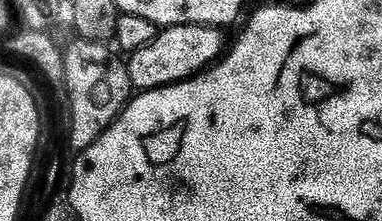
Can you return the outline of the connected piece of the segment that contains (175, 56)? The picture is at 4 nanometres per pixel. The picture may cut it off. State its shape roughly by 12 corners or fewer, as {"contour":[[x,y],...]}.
{"contour":[[169,26],[127,59],[140,92],[221,57],[219,29]]}

